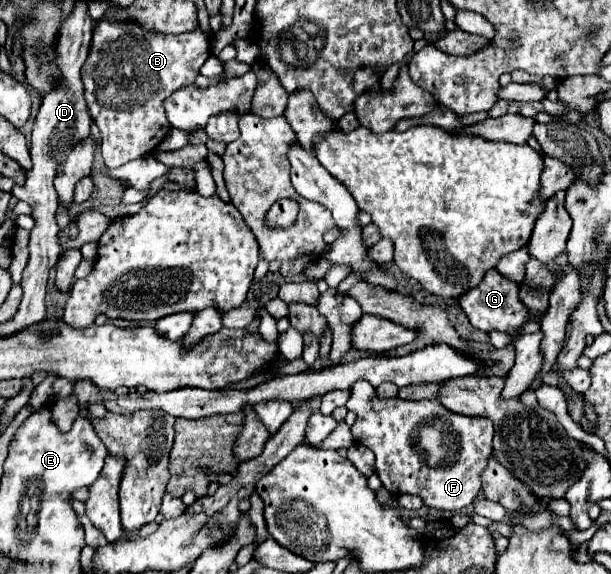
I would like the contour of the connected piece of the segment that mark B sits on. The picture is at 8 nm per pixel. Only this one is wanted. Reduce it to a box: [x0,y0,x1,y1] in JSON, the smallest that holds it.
[82,20,210,168]

